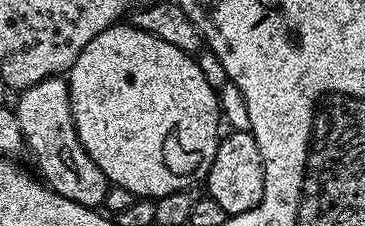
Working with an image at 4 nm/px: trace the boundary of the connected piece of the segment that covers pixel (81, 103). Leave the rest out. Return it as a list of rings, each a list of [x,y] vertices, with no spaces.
[[[115,23],[104,31],[100,31],[100,35],[96,35],[96,39],[92,39],[92,43],[88,43],[88,47],[84,47],[84,51],[80,51],[76,63],[68,74],[70,106],[72,107],[72,119],[76,123],[76,135],[84,147],[84,151],[88,151],[92,163],[96,163],[96,167],[100,167],[104,171],[106,180],[111,185],[120,187],[136,185],[138,190],[142,191],[146,189],[146,184],[160,187],[164,183],[174,182],[174,129],[180,129],[184,125],[184,111],[198,109],[198,107],[219,107],[219,101],[204,101],[204,97],[206,97],[204,87],[210,85],[192,85],[198,81],[198,73],[190,73],[190,59],[187,54],[179,52],[172,43],[164,43],[164,39],[156,39],[156,35],[148,35],[148,31],[140,31],[132,23],[122,24]]]

